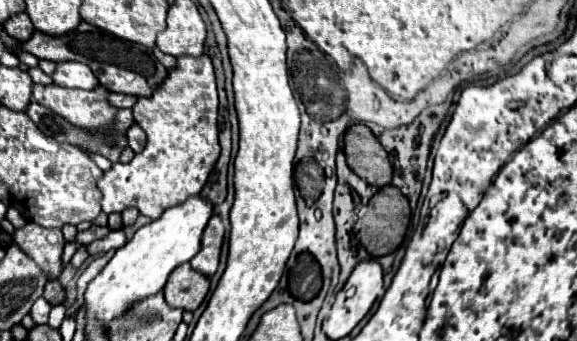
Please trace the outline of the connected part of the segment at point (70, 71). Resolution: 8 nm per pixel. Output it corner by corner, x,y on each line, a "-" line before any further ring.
60,62
60,64
56,64
56,72
52,74
52,80
64,88
92,90
98,86
98,80
96,80
94,72
90,70
90,66
86,66
82,62

